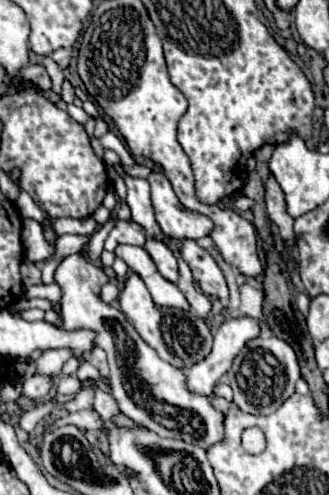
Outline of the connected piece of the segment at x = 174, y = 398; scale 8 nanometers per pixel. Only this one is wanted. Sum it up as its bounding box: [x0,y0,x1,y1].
[54,252,224,450]

